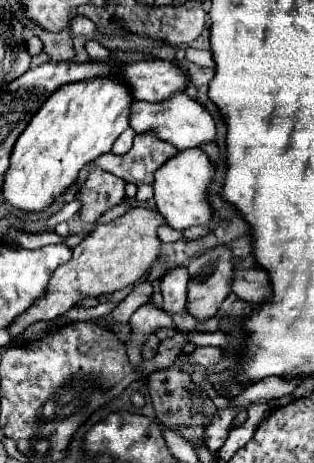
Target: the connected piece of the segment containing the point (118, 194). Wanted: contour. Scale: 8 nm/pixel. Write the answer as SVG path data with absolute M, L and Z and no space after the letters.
M93 169L87 177L87 181L81 185L81 189L75 193L75 199L81 203L79 219L85 227L95 225L105 211L109 211L113 205L117 205L125 197L125 183L103 171Z

